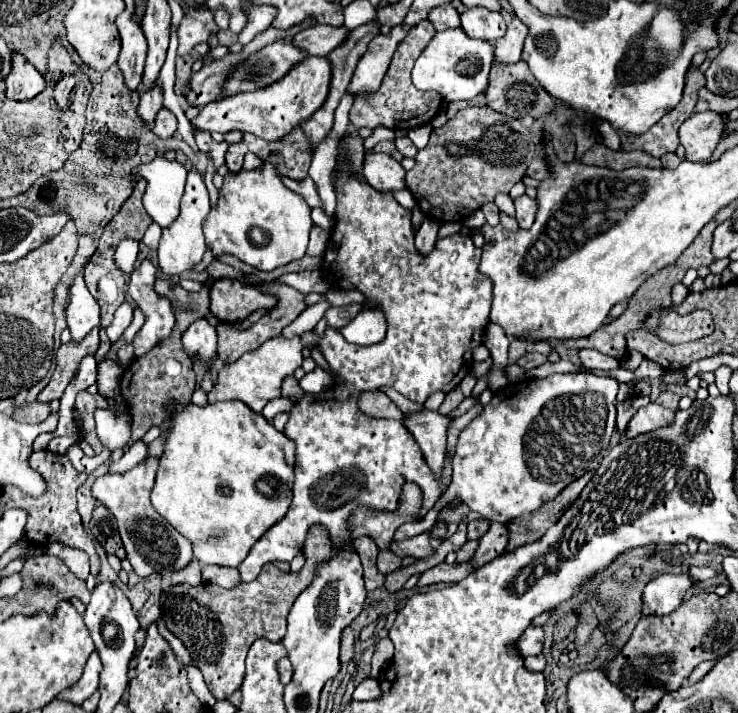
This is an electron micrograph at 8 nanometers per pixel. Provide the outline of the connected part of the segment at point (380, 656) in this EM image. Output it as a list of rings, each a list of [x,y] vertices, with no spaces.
[[[388,637],[381,639],[376,645],[372,657],[370,677],[378,679],[386,664],[391,661],[393,654],[394,646],[392,641]]]

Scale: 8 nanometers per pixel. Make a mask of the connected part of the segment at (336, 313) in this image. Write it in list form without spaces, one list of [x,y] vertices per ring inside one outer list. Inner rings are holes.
[[[358,303],[344,305],[344,307],[330,307],[330,309],[326,311],[326,321],[328,321],[330,327],[342,329],[342,327],[348,325],[360,311],[362,311],[362,305],[358,305]]]

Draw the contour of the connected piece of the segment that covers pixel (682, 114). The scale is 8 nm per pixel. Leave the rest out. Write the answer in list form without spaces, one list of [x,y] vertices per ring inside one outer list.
[[[690,69],[686,75],[686,87],[682,101],[666,113],[656,125],[652,125],[644,135],[624,135],[620,137],[624,151],[642,149],[654,157],[662,157],[668,151],[676,151],[678,147],[678,127],[694,113],[694,105],[698,101],[698,91],[704,87],[704,73],[698,69]]]

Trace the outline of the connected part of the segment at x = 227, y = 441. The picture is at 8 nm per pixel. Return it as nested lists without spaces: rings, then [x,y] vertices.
[[[240,401],[208,403],[204,407],[194,403],[168,403],[168,415],[172,415],[172,419],[168,417],[168,435],[152,489],[152,505],[192,543],[194,557],[200,563],[238,567],[250,547],[278,523],[290,507],[296,445]]]

